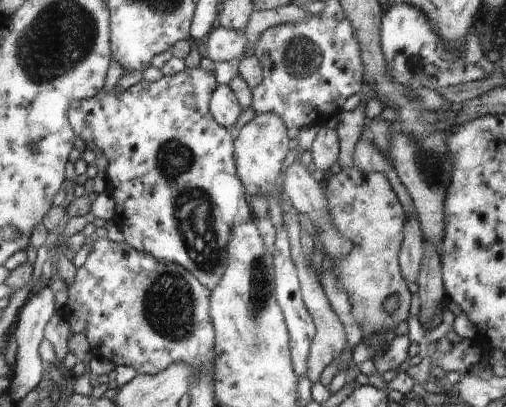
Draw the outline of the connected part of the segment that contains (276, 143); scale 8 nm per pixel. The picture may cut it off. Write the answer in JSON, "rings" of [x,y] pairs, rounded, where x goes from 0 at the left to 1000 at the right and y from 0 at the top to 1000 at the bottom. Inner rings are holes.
{"rings":[[[514,278],[472,317],[462,339],[462,400],[468,405],[470,440],[482,452],[490,486],[522,484],[530,499],[530,523],[538,553],[559,553],[557,479],[549,464],[549,430],[559,420],[565,378],[571,373],[573,342],[565,332],[569,314],[553,283]]]}

